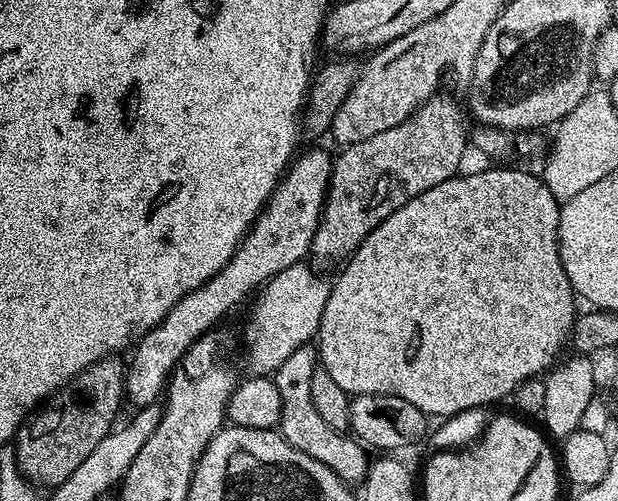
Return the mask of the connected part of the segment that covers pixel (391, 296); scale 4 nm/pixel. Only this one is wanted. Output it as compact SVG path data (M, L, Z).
M477 170L474 174L458 173L456 178L448 178L443 180L443 184L435 184L435 188L427 188L427 192L423 192L419 196L415 196L411 200L407 200L407 204L403 204L403 208L399 208L395 212L391 212L391 216L387 216L387 220L383 220L371 233L361 241L361 246L352 254L352 256L344 263L341 275L334 281L329 288L329 299L323 308L323 316L321 323L317 329L315 339L315 349L319 355L320 369L325 370L331 376L331 380L335 380L335 384L339 384L339 388L343 388L349 395L355 394L386 394L387 396L399 396L403 400L407 400L410 404L415 404L415 408L419 408L427 416L438 414L438 419L444 420L452 414L463 412L464 409L475 409L477 407L488 407L488 402L497 402L500 398L508 399L512 395L513 390L519 384L523 384L523 380L535 378L544 375L562 357L561 349L567 346L573 332L573 319L578 313L578 303L575 301L575 295L571 284L567 280L567 274L563 272L563 264L561 263L561 253L557 247L557 229L559 228L559 216L561 215L561 206L554 198L544 182L535 173L528 174L525 170Z

